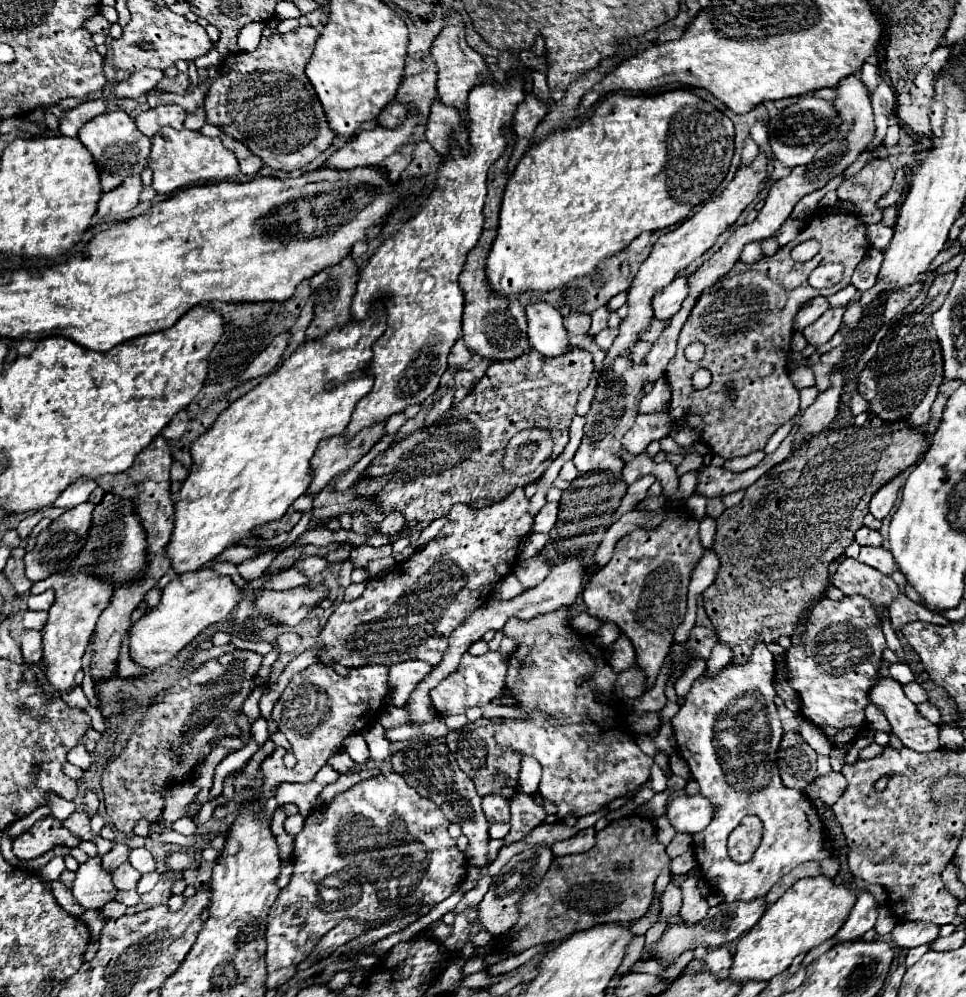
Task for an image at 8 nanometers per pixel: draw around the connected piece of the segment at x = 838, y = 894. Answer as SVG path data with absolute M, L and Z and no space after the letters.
M824 875L800 879L794 883L774 905L766 909L766 915L744 935L736 945L734 963L730 969L730 979L742 981L768 981L774 975L786 971L792 961L826 939L834 937L838 929L850 915L850 909L856 903L856 891L836 885L834 879Z

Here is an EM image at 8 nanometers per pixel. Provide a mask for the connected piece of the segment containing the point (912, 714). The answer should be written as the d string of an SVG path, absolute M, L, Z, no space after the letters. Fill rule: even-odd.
M880 679L878 685L874 687L874 691L870 691L870 701L876 703L884 713L891 726L891 733L896 735L904 747L912 749L912 751L920 751L920 753L928 753L928 751L936 751L940 749L940 743L938 743L938 735L940 735L940 727L930 723L928 719L924 719L920 713L918 713L918 707L904 695L902 691L902 685L894 679Z

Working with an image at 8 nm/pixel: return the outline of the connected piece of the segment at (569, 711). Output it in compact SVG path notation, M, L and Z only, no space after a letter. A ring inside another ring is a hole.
M568 609L554 611L550 615L538 615L538 619L530 619L530 623L510 619L502 629L504 635L520 643L520 647L514 655L510 655L508 661L510 667L506 675L506 691L514 695L514 699L518 701L516 707L524 709L528 713L528 719L502 719L502 723L496 723L494 727L498 745L520 751L522 755L530 755L542 765L542 781L538 793L558 807L558 819L564 819L564 815L568 813L574 813L578 817L596 813L610 801L636 793L650 779L650 767L654 763L652 757L640 751L640 747L628 733L618 729L616 711L608 703L600 701L598 695L594 695L592 687L598 687L602 693L612 691L616 675L608 667L604 651L596 647L596 643L590 637L576 635L566 617ZM586 675L590 679L582 687L578 687L576 679Z

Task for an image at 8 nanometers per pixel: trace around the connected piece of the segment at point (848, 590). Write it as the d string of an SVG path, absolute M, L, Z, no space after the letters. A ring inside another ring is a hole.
M844 559L838 567L838 571L832 577L832 583L844 593L844 595L864 595L870 599L878 611L878 617L882 615L882 607L888 607L890 601L900 593L898 585L884 573L874 571L866 567L864 563L856 559Z

